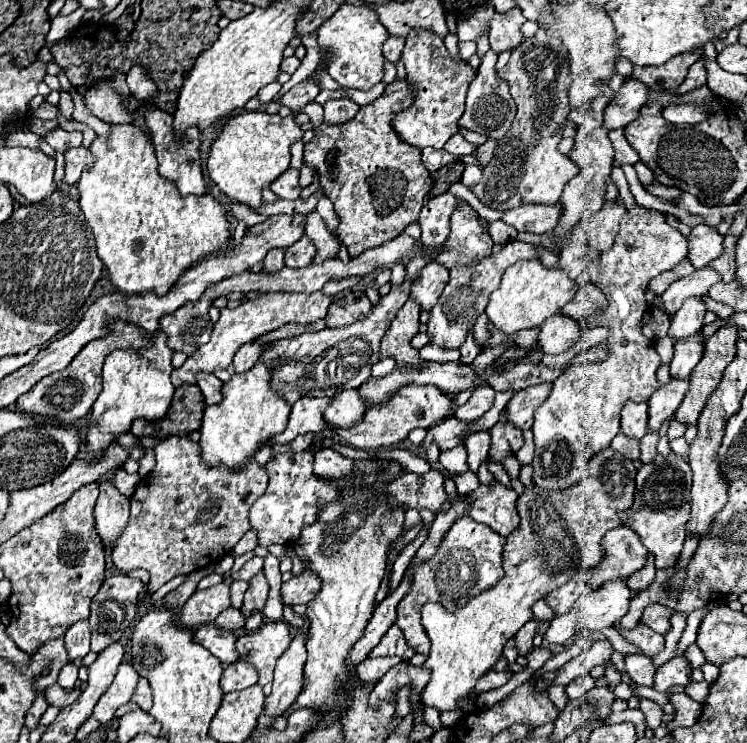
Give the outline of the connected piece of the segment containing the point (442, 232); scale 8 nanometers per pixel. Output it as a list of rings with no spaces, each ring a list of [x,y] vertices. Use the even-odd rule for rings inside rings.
[[[451,192],[439,194],[429,198],[421,210],[419,224],[421,224],[421,242],[423,246],[439,246],[447,238],[449,232],[449,218],[455,210],[457,198]]]

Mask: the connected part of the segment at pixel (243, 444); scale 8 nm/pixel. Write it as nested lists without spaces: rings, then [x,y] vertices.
[[[257,364],[243,374],[233,374],[233,378],[223,384],[223,402],[205,408],[199,446],[201,460],[207,466],[215,468],[225,464],[231,470],[239,470],[253,458],[259,446],[285,430],[291,406],[269,390],[269,376],[271,372],[265,364]]]

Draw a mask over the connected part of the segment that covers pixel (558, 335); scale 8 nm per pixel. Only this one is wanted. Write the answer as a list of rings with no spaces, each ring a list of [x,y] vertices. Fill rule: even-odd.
[[[563,314],[551,316],[551,320],[545,320],[539,332],[539,344],[543,344],[545,354],[561,354],[569,350],[581,336],[579,324]]]

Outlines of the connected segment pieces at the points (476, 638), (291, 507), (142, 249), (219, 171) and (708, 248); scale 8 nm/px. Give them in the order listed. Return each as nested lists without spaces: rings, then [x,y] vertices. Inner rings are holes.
[[[605,448],[603,452],[595,454],[589,462],[589,476],[577,482],[571,488],[559,490],[559,492],[543,492],[541,488],[535,486],[535,490],[525,490],[523,496],[517,500],[517,510],[521,516],[519,530],[515,530],[511,536],[507,536],[507,544],[503,548],[503,568],[505,576],[489,590],[481,592],[475,596],[465,608],[449,614],[443,606],[439,604],[425,604],[421,608],[421,624],[427,630],[427,636],[431,638],[431,654],[425,660],[421,668],[431,672],[431,680],[423,688],[421,702],[425,708],[437,708],[439,712],[449,712],[457,710],[459,702],[469,698],[475,698],[475,684],[477,680],[487,674],[495,662],[503,654],[503,646],[507,644],[509,638],[515,636],[515,632],[533,618],[533,604],[547,596],[547,592],[553,592],[555,588],[563,586],[569,582],[575,572],[587,570],[595,564],[599,564],[605,556],[603,548],[603,536],[611,528],[619,528],[619,512],[629,510],[633,504],[633,494],[635,494],[635,466],[631,460],[617,456],[613,448]]]
[[[295,452],[295,454],[279,454],[273,456],[265,470],[269,474],[269,486],[259,498],[249,514],[251,528],[257,532],[259,546],[271,544],[297,544],[301,530],[317,522],[319,512],[325,504],[337,502],[341,492],[335,480],[323,480],[313,472],[313,454],[311,452]]]
[[[115,124],[111,126],[109,136],[97,136],[91,144],[91,154],[95,156],[91,170],[83,172],[77,188],[79,188],[79,206],[85,214],[85,222],[95,236],[97,256],[105,264],[113,286],[123,294],[147,294],[155,292],[163,296],[175,286],[179,276],[185,270],[203,262],[211,256],[225,254],[229,250],[231,240],[231,224],[227,222],[227,210],[209,194],[203,196],[187,196],[183,198],[179,190],[159,176],[157,158],[153,144],[145,138],[145,134],[131,124]]]
[[[321,58],[317,70],[309,78],[305,78],[303,82],[299,82],[297,86],[293,86],[289,92],[285,92],[281,96],[281,104],[289,106],[293,114],[281,118],[279,114],[271,116],[261,110],[255,110],[255,112],[245,110],[237,116],[231,116],[229,122],[223,126],[223,132],[217,136],[217,140],[211,146],[211,154],[207,160],[207,172],[209,172],[211,180],[231,200],[243,202],[251,210],[257,210],[259,206],[263,206],[261,190],[267,188],[271,182],[275,182],[289,168],[291,146],[297,140],[301,140],[301,136],[303,136],[303,130],[295,122],[295,116],[299,114],[299,108],[313,102],[315,96],[321,92],[321,86],[315,80],[315,74],[319,70],[325,70],[325,64],[327,64],[327,60]]]
[[[699,224],[691,230],[687,258],[691,260],[691,264],[695,264],[695,268],[703,268],[711,260],[719,258],[725,252],[723,240],[725,238],[719,234],[717,228],[711,228],[707,224]]]

